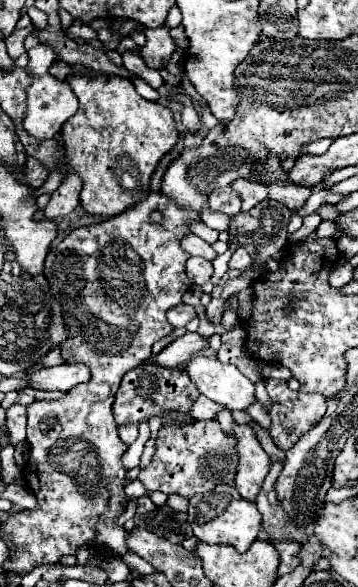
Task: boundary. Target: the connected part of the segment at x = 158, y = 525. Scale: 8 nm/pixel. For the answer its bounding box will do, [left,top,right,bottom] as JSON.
[133,496,193,544]

